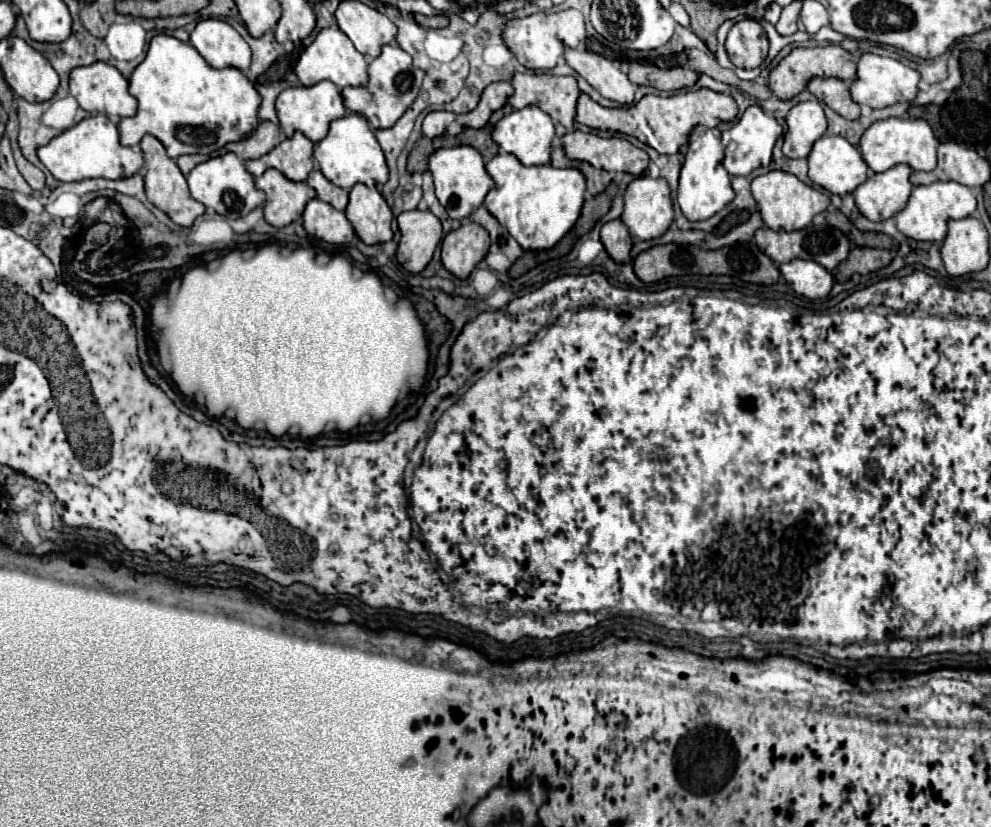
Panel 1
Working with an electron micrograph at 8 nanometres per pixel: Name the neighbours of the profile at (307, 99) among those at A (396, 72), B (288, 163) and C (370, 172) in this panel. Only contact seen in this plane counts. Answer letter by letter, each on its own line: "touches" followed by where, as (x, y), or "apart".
A: touches (343, 101)
B: touches (302, 134)
C: touches (329, 128)

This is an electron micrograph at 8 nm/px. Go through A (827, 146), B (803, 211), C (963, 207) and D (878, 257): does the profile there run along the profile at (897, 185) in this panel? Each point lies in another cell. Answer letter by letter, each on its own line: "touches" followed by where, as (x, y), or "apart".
A: touches (862, 183)
B: apart
C: touches (906, 203)
D: apart

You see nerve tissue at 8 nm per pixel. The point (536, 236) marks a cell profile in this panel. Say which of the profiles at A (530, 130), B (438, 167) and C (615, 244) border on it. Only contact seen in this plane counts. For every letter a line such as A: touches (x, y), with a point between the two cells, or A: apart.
A: touches (521, 162)
B: touches (490, 178)
C: apart

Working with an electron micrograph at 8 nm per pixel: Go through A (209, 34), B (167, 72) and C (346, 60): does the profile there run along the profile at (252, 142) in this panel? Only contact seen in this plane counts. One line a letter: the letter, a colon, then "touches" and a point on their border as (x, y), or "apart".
A: apart
B: touches (244, 137)
C: apart

